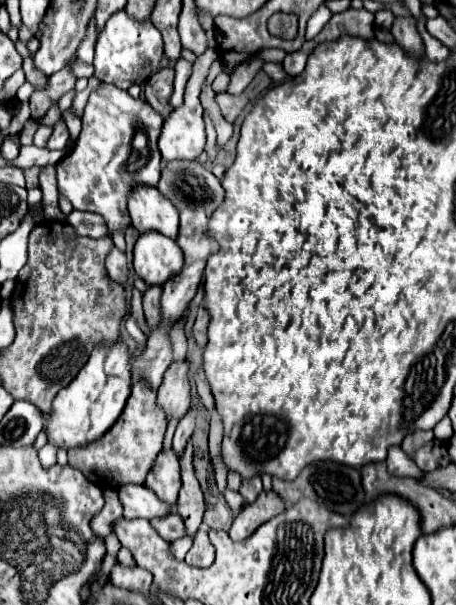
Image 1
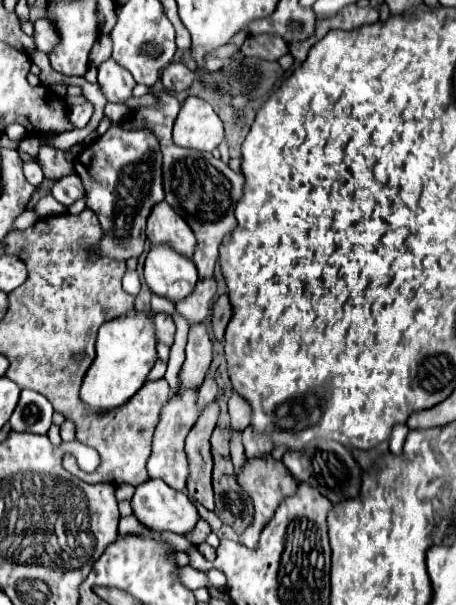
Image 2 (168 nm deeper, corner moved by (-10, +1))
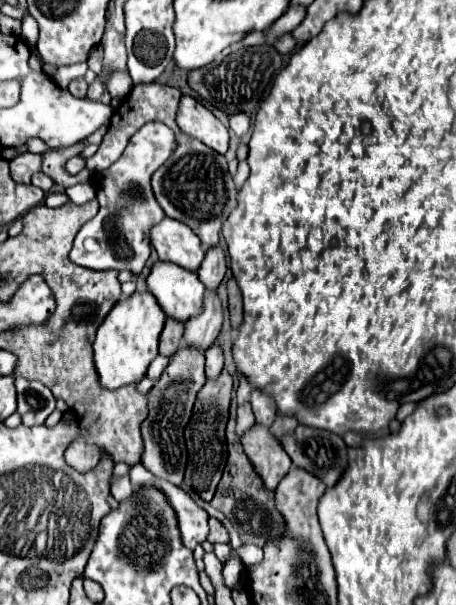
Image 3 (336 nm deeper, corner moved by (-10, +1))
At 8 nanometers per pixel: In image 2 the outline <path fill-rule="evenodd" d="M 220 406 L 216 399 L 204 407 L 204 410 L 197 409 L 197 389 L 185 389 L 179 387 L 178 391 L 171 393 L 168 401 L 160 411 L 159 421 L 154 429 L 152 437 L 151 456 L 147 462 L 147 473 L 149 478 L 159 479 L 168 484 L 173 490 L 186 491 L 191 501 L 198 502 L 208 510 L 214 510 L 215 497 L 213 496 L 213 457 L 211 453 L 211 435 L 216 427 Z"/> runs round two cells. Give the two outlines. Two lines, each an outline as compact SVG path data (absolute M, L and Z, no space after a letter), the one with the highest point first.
M180 386L178 391L170 394L163 410L160 411L159 421L154 429L151 456L147 462L149 478L162 480L173 490L186 491L189 464L185 454L185 438L199 418L199 413L197 389L185 389Z
M216 399L199 413L192 429L185 438L185 454L189 464L189 476L186 493L191 501L198 502L208 510L214 510L213 496L213 457L211 453L211 435L216 427L220 406Z

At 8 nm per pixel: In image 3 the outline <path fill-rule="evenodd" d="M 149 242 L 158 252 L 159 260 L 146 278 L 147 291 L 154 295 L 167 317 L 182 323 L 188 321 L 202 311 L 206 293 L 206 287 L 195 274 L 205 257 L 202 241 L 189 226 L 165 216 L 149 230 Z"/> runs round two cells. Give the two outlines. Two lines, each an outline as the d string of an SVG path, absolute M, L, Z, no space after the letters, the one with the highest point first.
M169 216L152 226L149 242L158 252L159 260L179 264L195 273L205 257L200 237L189 226Z
M158 260L152 266L147 277L147 291L154 295L167 317L175 318L175 320L183 323L202 311L206 287L192 270L183 268L179 264Z

